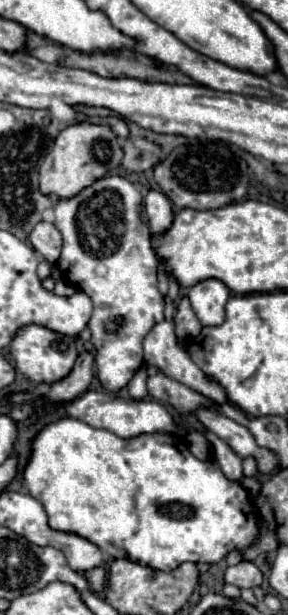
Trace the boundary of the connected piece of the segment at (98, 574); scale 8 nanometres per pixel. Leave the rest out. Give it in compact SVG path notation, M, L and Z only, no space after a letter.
M96 567L96 569L92 569L92 571L86 573L86 577L88 577L90 585L92 585L92 591L102 593L102 589L104 589L104 575L106 575L104 567Z

